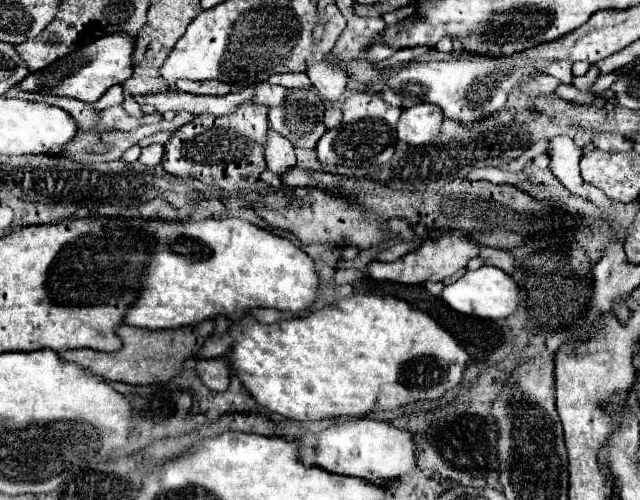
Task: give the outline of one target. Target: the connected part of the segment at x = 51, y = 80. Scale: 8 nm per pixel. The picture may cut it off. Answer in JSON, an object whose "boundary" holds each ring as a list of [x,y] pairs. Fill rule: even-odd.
{"boundary":[[[110,34],[94,40],[92,44],[56,60],[44,70],[32,72],[24,82],[18,82],[18,88],[24,92],[36,94],[52,94],[52,96],[68,96],[82,102],[96,102],[110,86],[122,84],[132,76],[132,52],[134,52],[134,36],[128,34]]]}

